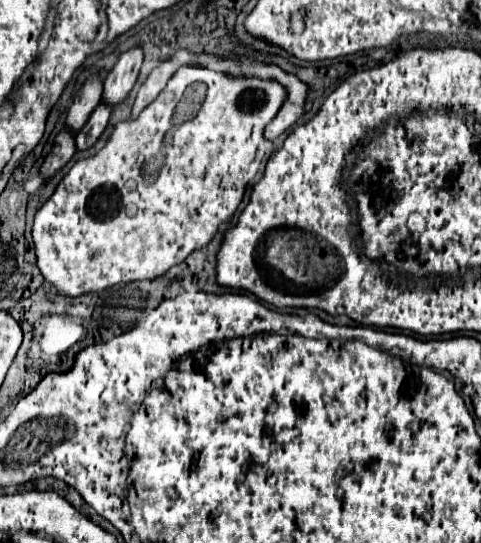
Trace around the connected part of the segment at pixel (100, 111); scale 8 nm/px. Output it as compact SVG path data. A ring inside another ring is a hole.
M98 105L92 111L88 123L76 135L76 149L78 151L84 151L84 149L92 147L98 141L98 137L104 133L104 129L108 125L108 117L110 117L110 107L108 105Z

